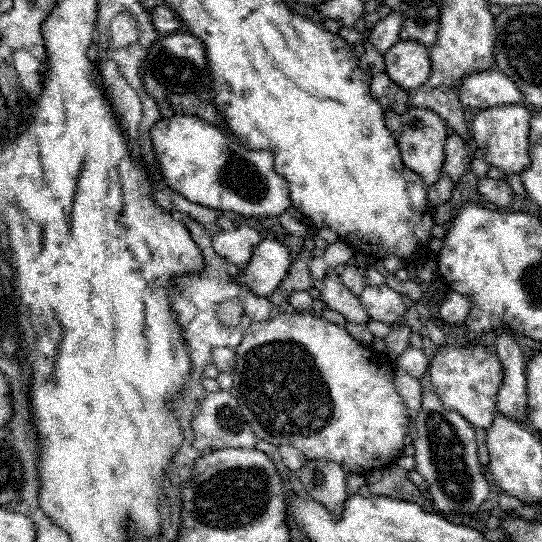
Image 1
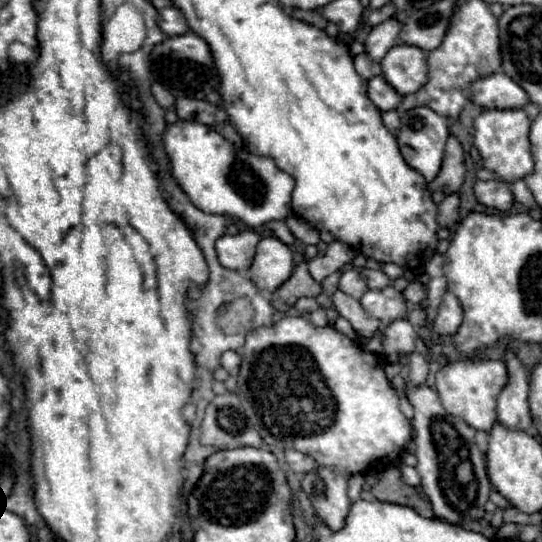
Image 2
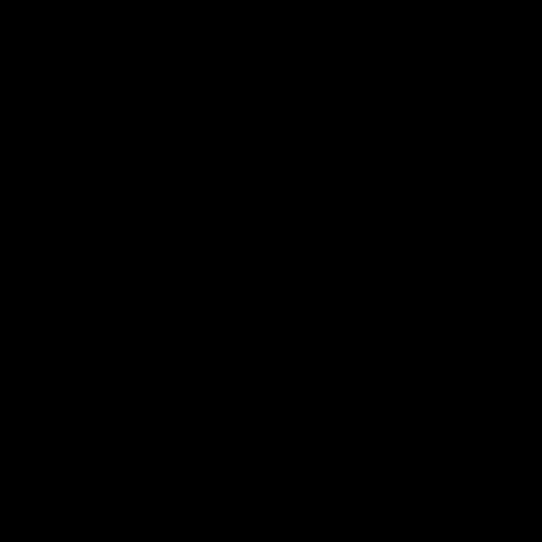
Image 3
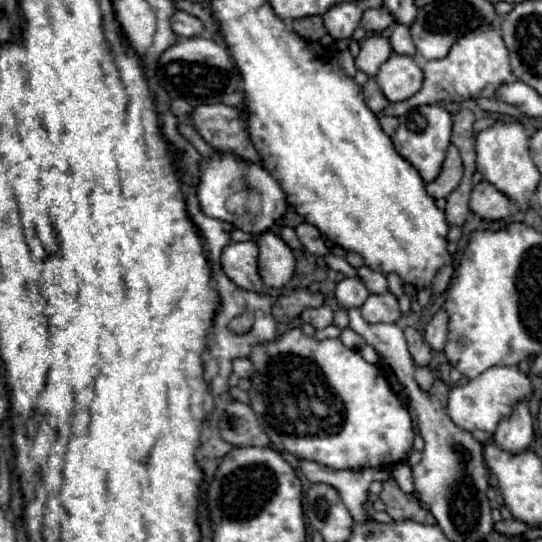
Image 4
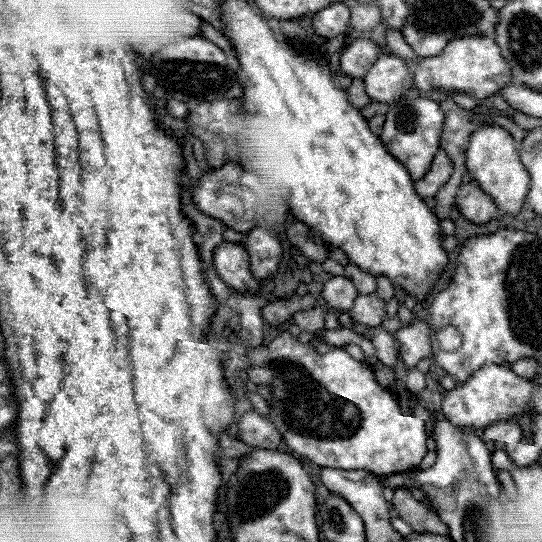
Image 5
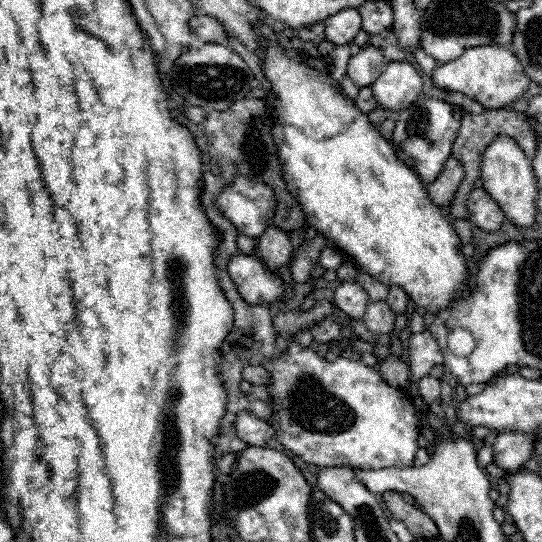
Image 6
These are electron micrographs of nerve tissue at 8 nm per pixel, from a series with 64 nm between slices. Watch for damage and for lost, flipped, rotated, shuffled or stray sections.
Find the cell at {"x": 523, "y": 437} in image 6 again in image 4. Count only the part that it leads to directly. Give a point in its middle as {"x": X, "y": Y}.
{"x": 515, "y": 435}

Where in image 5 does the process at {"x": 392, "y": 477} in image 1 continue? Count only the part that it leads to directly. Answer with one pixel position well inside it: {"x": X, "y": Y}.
{"x": 419, "y": 516}

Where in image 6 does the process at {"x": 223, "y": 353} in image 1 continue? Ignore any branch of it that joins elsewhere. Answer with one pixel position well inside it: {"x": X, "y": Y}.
{"x": 257, "y": 376}

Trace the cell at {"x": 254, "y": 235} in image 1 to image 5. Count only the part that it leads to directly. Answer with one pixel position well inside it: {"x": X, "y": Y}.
{"x": 232, "y": 264}

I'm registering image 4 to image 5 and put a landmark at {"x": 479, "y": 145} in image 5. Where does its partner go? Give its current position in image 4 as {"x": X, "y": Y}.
{"x": 490, "y": 148}

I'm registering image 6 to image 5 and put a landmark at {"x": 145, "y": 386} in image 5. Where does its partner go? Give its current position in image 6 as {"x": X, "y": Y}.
{"x": 134, "y": 383}

